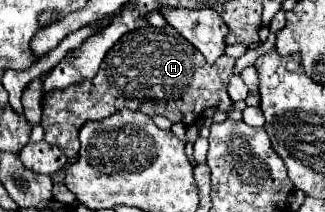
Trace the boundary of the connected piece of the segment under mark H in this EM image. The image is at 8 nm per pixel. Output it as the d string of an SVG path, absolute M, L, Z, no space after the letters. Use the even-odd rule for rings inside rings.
M144 25L140 29L134 29L126 35L120 37L120 41L106 53L100 71L96 73L94 79L84 79L82 83L74 83L62 91L52 91L50 95L44 97L44 107L42 107L42 125L44 125L44 141L58 145L62 151L66 151L66 157L72 159L78 155L80 143L78 143L78 131L88 119L104 119L112 113L118 113L122 109L130 111L142 111L146 115L164 115L172 123L182 123L182 125L192 125L194 121L200 119L200 115L206 109L220 109L226 111L230 109L232 101L228 97L228 81L234 71L234 57L222 55L216 59L216 63L208 63L202 59L200 51L194 51L174 27L164 25L164 27L152 27Z

